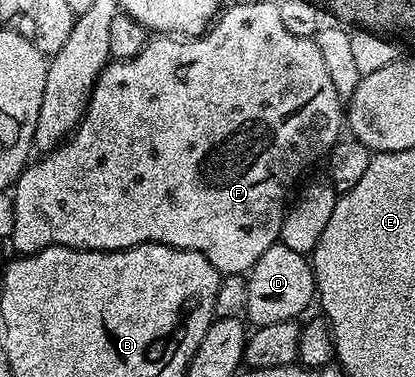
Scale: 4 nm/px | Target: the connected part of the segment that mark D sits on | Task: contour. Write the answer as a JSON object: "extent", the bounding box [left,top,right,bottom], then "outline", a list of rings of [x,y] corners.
{"extent":[244,242,315,326],"outline":[[[280,242],[273,244],[259,262],[247,273],[247,306],[244,315],[253,326],[271,326],[271,322],[297,320],[315,300],[313,265],[310,257],[303,252],[287,250]]]}

